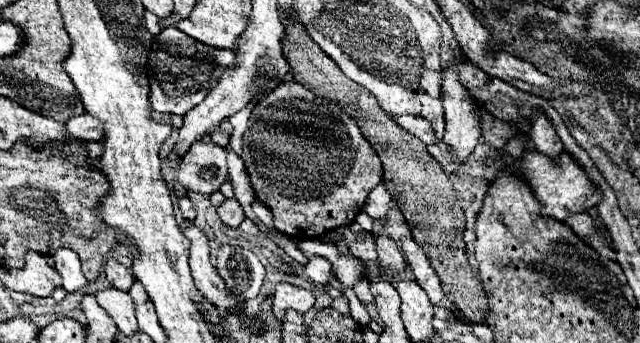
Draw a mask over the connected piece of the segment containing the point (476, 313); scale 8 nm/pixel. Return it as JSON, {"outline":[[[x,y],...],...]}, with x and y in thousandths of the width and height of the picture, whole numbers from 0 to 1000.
{"outline":[[[452,58],[445,93],[448,105],[442,117],[442,157],[448,163],[461,233],[467,233],[467,245],[473,251],[483,251],[495,280],[508,280],[527,297],[561,362],[564,391],[592,449],[598,472],[602,542],[611,577],[623,595],[648,706],[664,729],[677,787],[686,799],[692,851],[711,857],[711,892],[733,927],[733,939],[758,939],[761,863],[745,810],[745,793],[739,793],[730,758],[730,729],[723,706],[727,624],[714,583],[714,560],[708,554],[683,466],[673,461],[664,420],[652,397],[620,367],[611,338],[592,315],[586,280],[580,280],[567,251],[542,227],[533,198],[480,105],[477,82],[467,64]]]}

